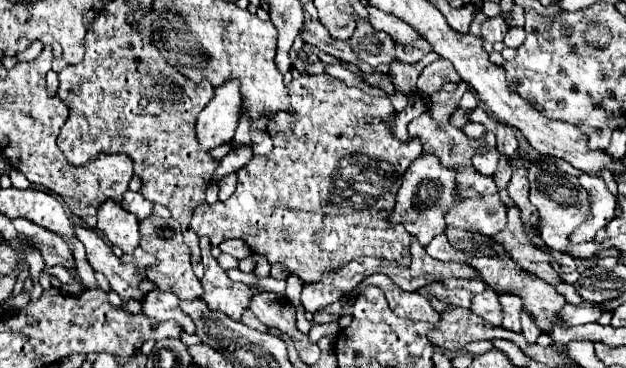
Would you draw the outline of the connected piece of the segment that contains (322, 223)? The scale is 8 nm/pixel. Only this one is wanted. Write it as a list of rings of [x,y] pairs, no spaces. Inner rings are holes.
[[[302,74],[288,84],[292,112],[276,112],[268,122],[268,132],[276,144],[266,156],[252,156],[236,176],[236,192],[226,202],[198,206],[190,228],[198,236],[208,236],[212,246],[228,238],[240,238],[252,254],[264,256],[270,264],[284,264],[302,282],[316,282],[324,272],[358,258],[372,256],[410,264],[410,234],[402,226],[390,226],[386,214],[394,208],[394,194],[402,184],[402,174],[422,154],[422,144],[414,140],[398,142],[384,120],[394,120],[390,98],[372,98],[358,88],[346,86],[328,74]]]

